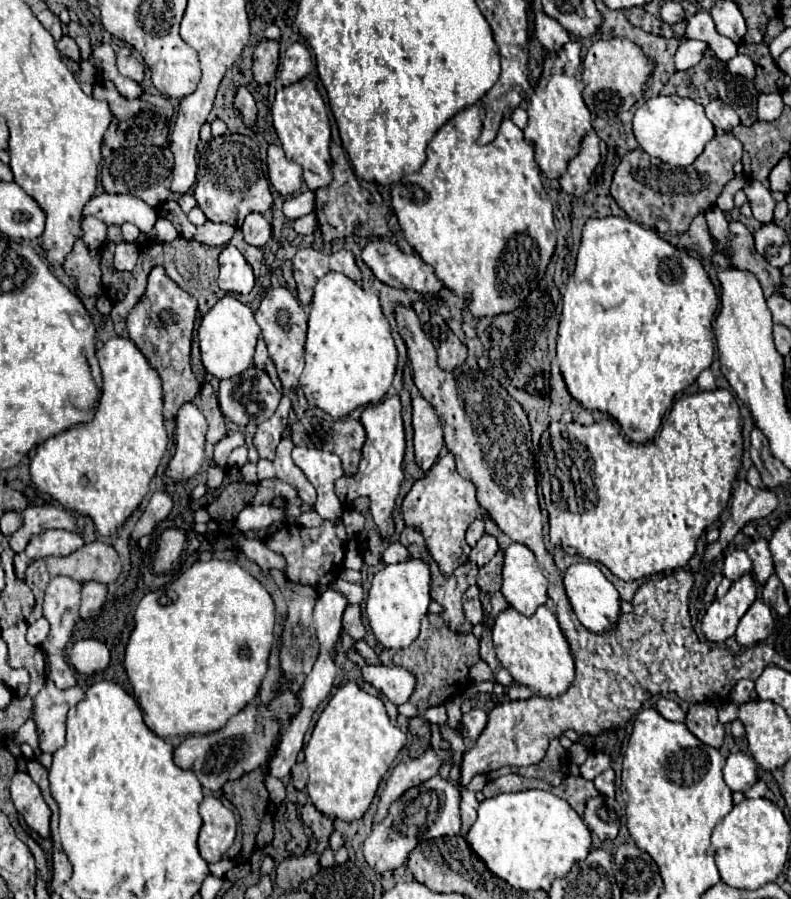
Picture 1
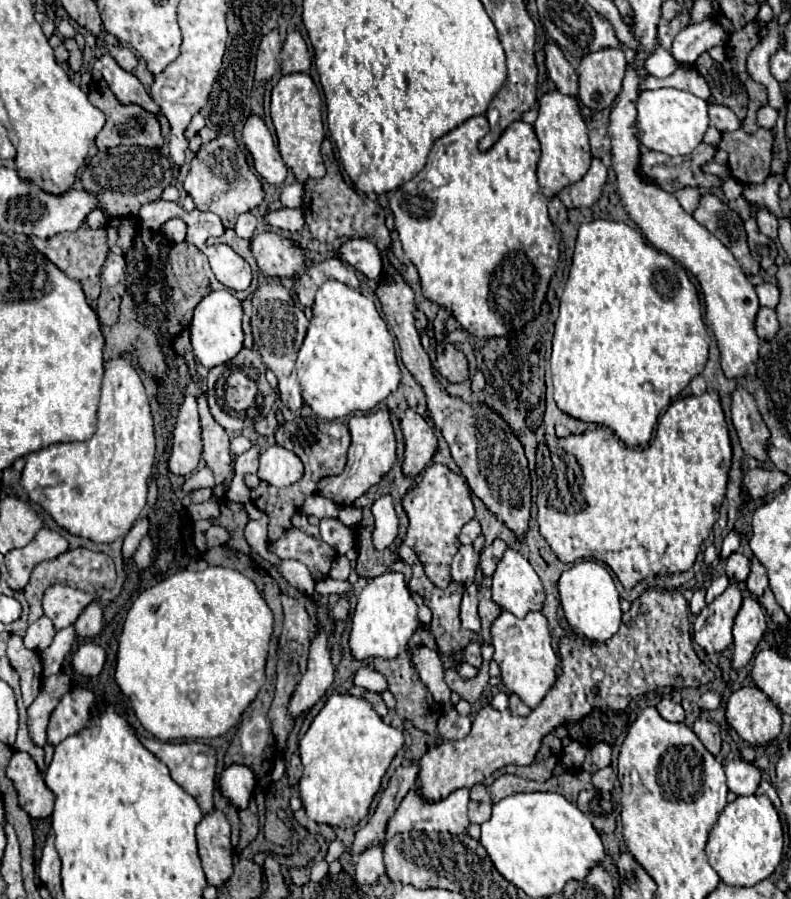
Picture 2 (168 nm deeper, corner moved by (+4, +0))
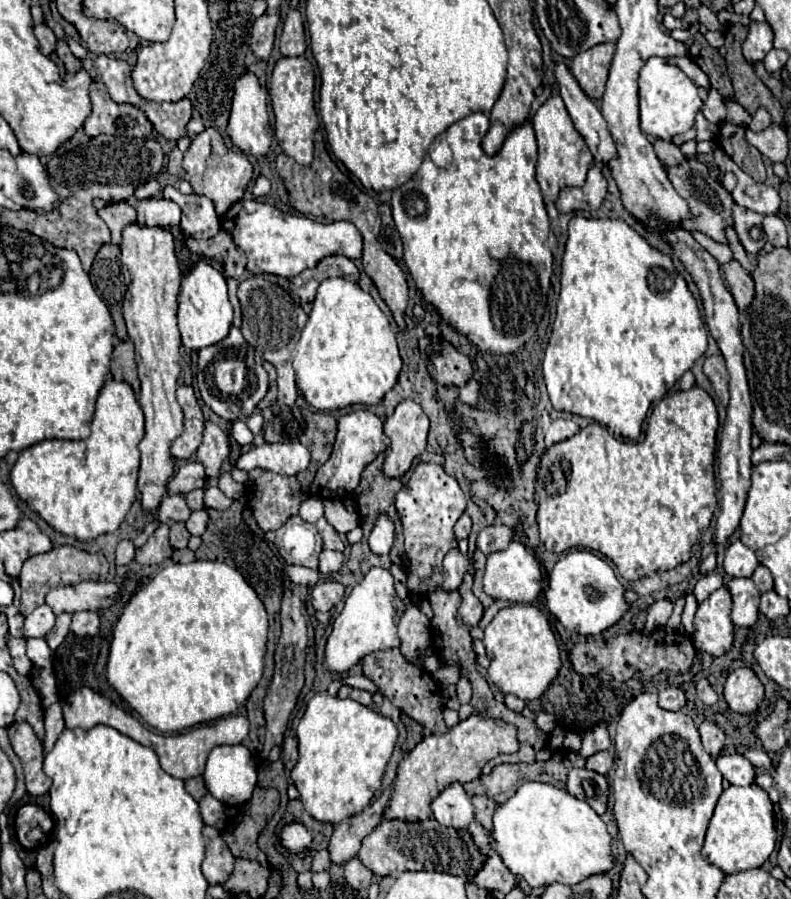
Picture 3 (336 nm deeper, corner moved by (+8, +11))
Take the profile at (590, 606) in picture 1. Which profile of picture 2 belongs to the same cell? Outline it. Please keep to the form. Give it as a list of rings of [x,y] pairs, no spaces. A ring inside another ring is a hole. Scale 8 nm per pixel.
[[[581,560],[559,578],[559,600],[571,630],[593,642],[605,642],[617,634],[621,624],[619,594],[609,570],[595,560]]]

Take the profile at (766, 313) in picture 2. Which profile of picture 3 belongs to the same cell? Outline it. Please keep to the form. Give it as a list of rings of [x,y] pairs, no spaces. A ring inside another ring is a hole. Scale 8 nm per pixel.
[[[737,261],[725,263],[723,273],[739,311],[747,311],[747,305],[751,305],[751,301],[755,299],[755,283],[751,281],[751,275],[747,275]]]

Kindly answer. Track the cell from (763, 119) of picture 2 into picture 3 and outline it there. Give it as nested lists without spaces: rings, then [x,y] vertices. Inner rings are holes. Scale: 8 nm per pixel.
[[[759,107],[757,113],[753,115],[751,123],[749,123],[749,129],[751,129],[751,131],[763,131],[765,127],[769,127],[769,123],[771,123],[771,115],[769,115],[769,111],[763,109],[763,107]]]

